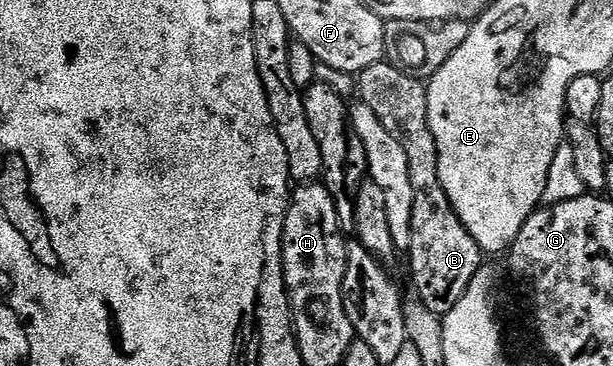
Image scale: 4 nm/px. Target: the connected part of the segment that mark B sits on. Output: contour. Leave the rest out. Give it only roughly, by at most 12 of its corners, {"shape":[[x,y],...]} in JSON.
{"shape":[[392,62],[358,101],[405,148],[411,282],[445,315],[484,265],[439,179],[427,88]]}

